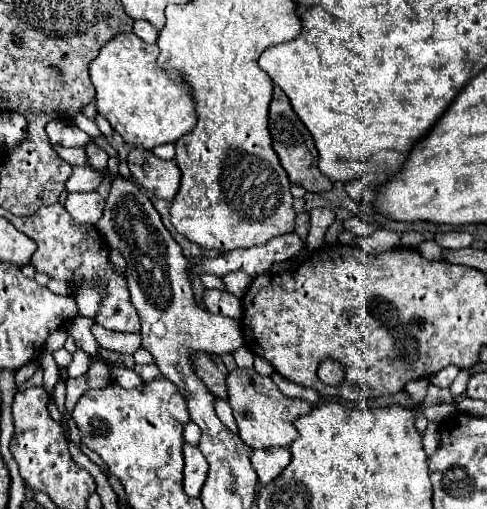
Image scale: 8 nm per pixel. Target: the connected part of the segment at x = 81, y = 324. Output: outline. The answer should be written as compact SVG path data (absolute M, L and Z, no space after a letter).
M76 316L70 324L68 324L68 334L76 340L78 348L84 350L86 354L100 354L100 344L96 342L96 338L92 336L90 328L92 328L94 320L84 318L84 316Z

